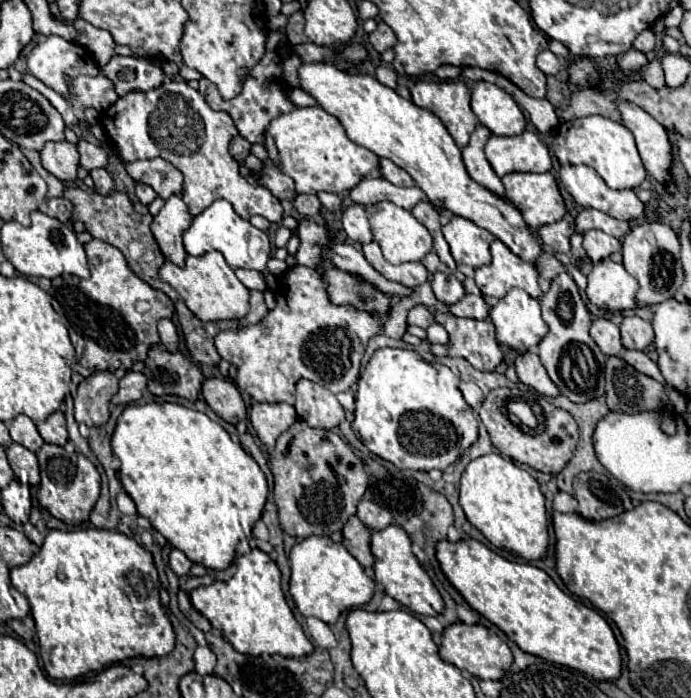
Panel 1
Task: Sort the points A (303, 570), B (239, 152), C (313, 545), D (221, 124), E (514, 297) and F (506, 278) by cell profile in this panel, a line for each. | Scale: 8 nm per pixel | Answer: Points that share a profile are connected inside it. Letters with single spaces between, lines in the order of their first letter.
A C
B
D
E
F

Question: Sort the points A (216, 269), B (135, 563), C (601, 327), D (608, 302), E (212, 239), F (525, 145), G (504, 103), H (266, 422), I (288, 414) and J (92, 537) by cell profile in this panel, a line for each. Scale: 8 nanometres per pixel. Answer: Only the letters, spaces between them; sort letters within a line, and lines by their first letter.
A
B J
C
D
E
F
G
H I

